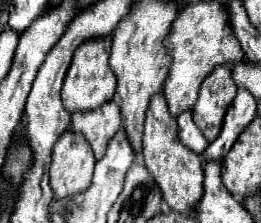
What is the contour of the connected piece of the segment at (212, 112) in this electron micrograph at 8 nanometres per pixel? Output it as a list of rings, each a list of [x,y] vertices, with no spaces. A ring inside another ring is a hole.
[[[218,65],[214,73],[204,79],[200,97],[194,105],[194,121],[208,141],[214,141],[222,129],[224,115],[236,97],[236,83],[230,65]]]

